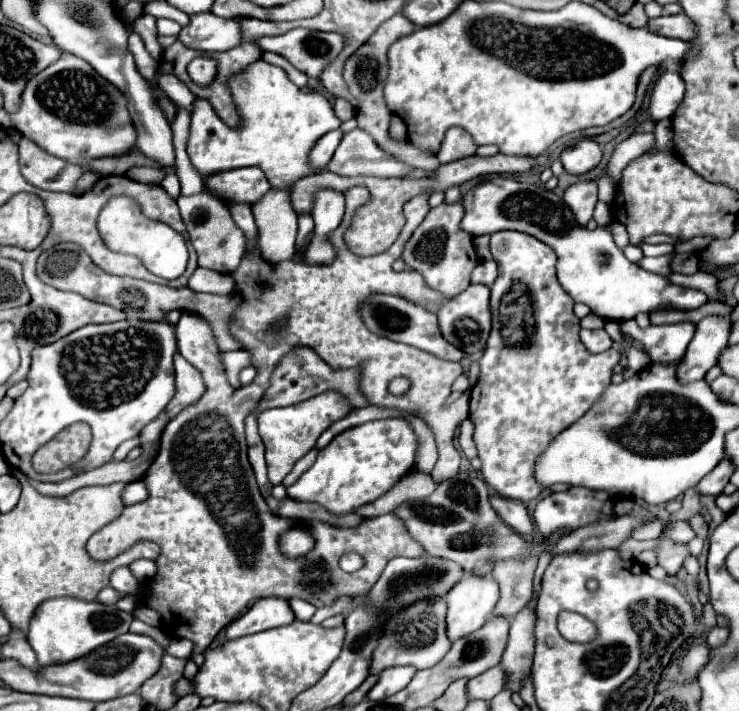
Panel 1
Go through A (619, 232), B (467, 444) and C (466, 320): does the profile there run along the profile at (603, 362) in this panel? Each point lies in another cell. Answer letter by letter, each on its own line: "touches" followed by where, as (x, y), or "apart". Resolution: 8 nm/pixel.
A: apart
B: touches (472, 436)
C: touches (490, 312)

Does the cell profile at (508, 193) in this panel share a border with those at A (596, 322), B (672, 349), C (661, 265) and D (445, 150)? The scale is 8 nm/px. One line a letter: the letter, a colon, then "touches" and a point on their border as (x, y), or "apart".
A: touches (598, 315)
B: touches (626, 319)
C: touches (651, 271)
D: apart

